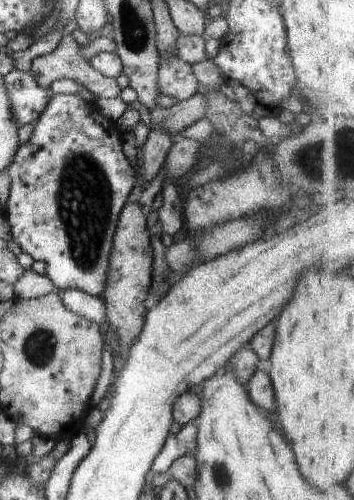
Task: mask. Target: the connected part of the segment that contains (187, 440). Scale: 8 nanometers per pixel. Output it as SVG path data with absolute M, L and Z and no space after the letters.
M198 420L185 424L177 434L169 434L164 441L162 452L152 463L152 472L164 474L170 465L181 456L196 454L196 435L198 434Z

